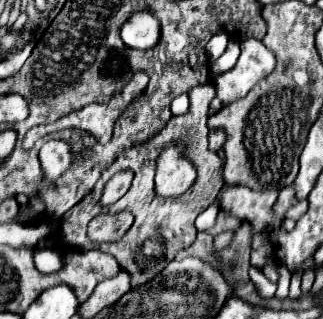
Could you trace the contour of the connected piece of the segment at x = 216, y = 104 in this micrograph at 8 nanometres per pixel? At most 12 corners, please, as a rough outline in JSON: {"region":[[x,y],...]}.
{"region":[[258,39],[240,43],[234,69],[214,75],[218,111],[242,97],[276,67]]}

